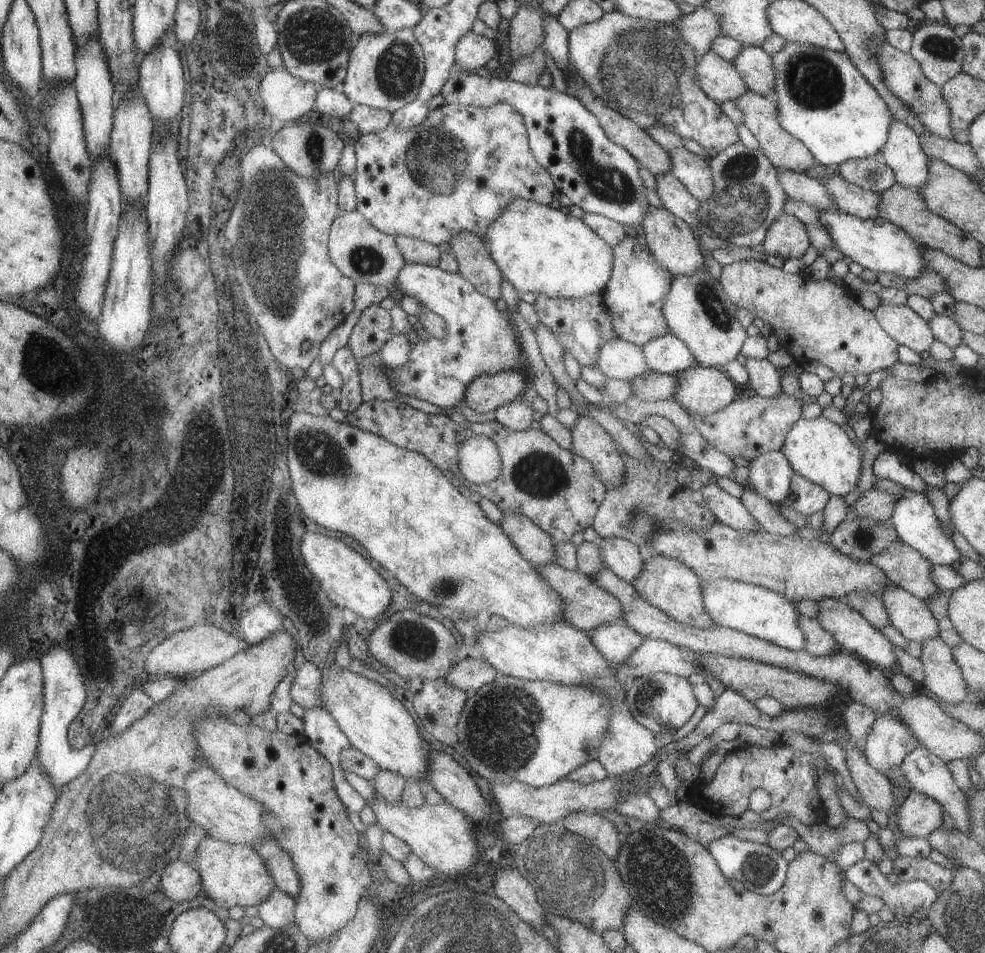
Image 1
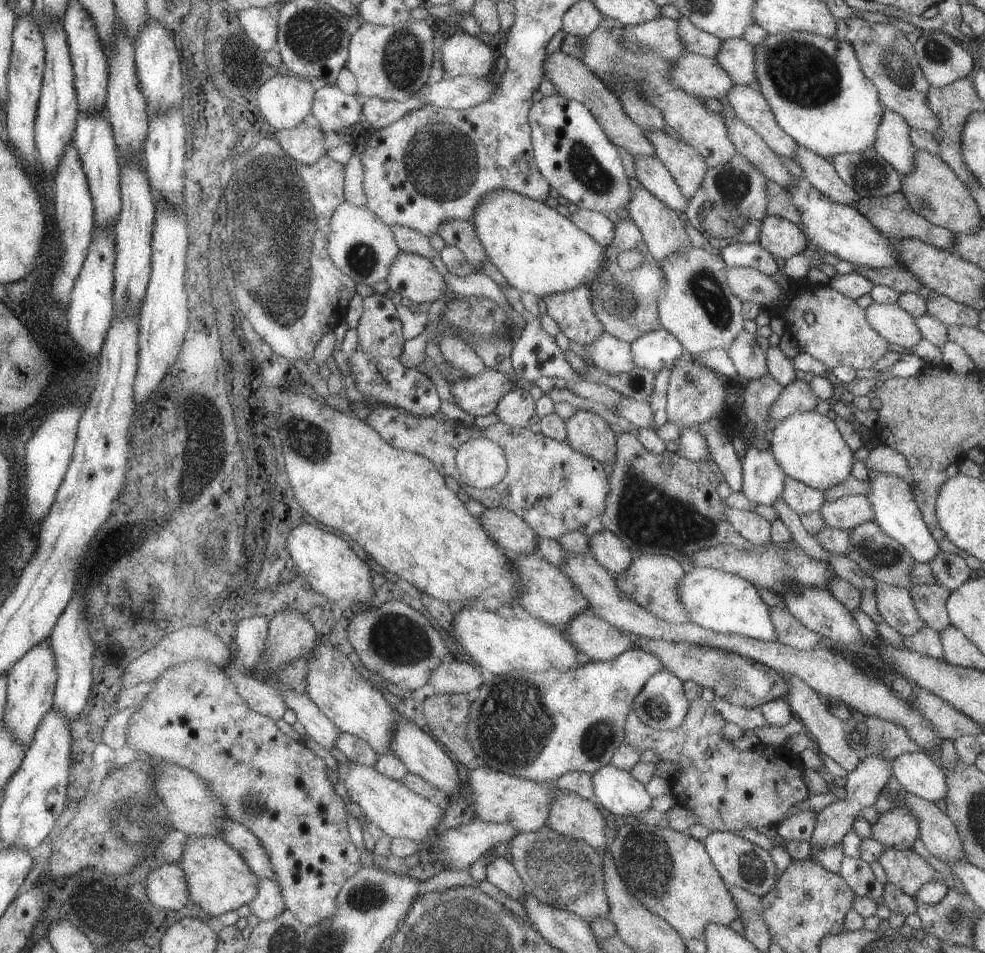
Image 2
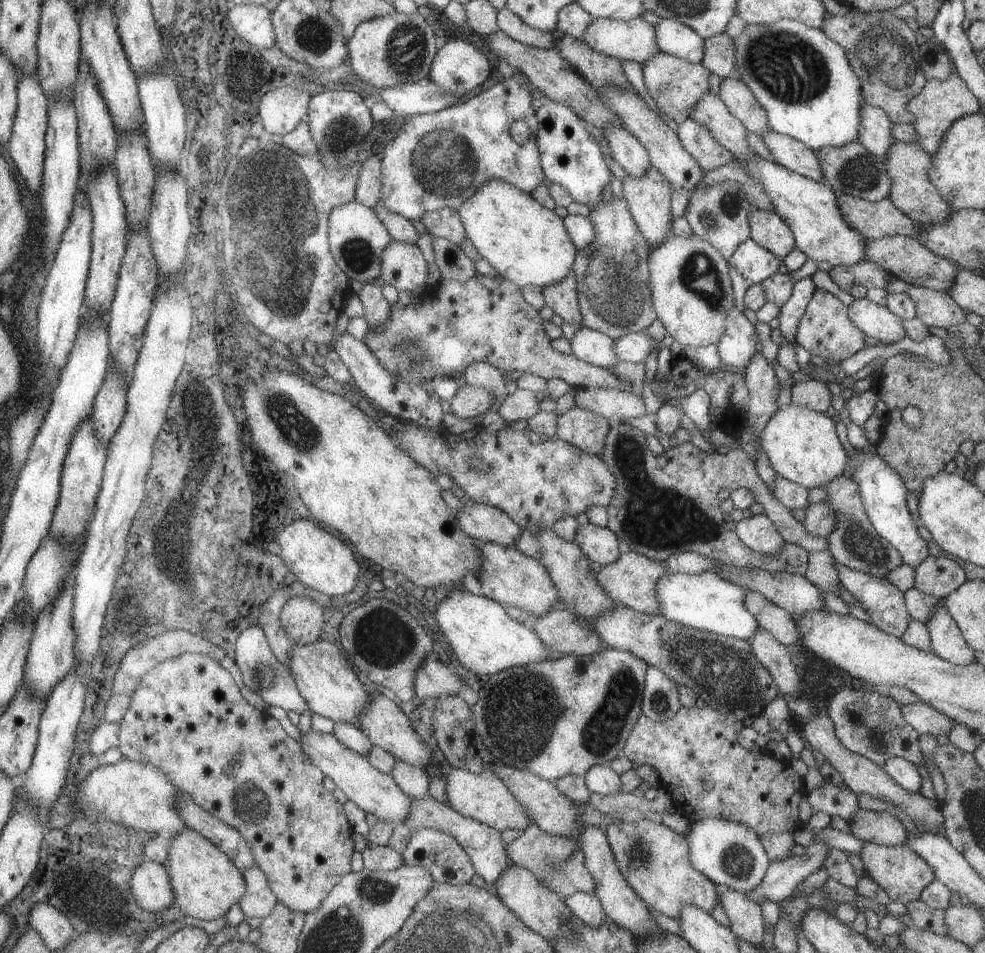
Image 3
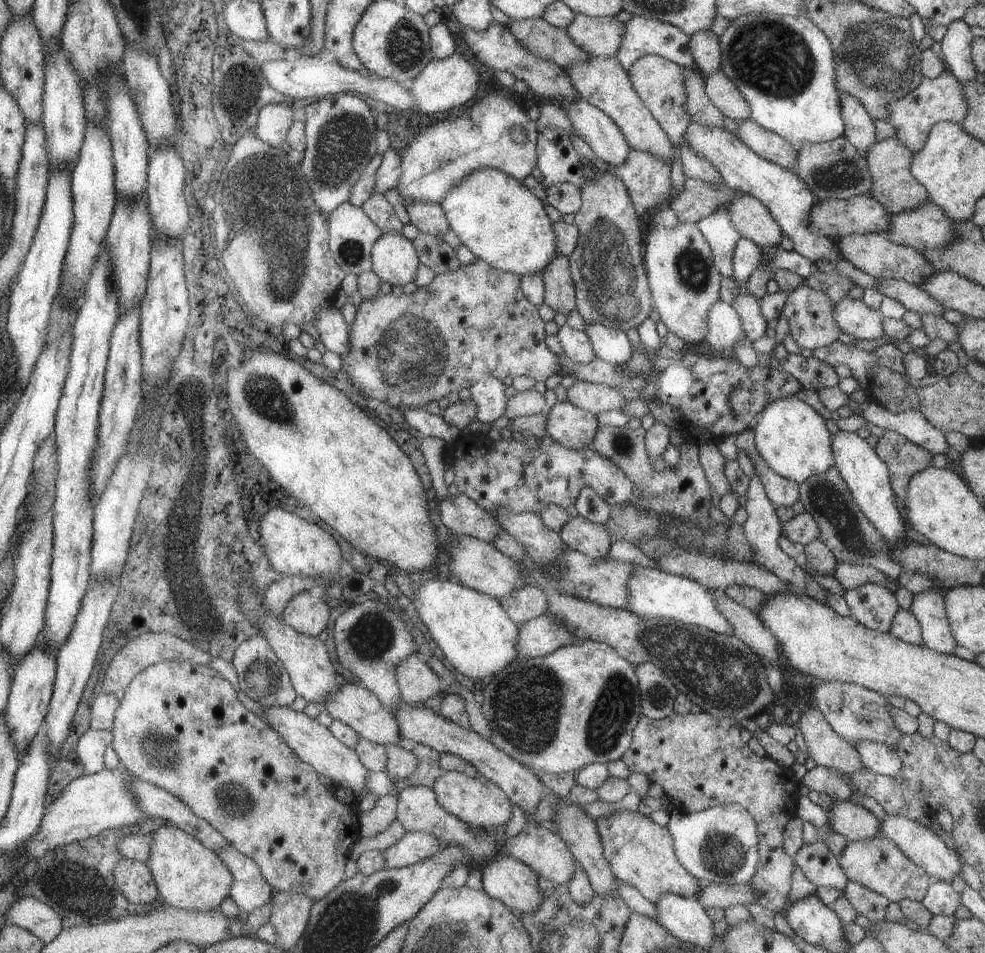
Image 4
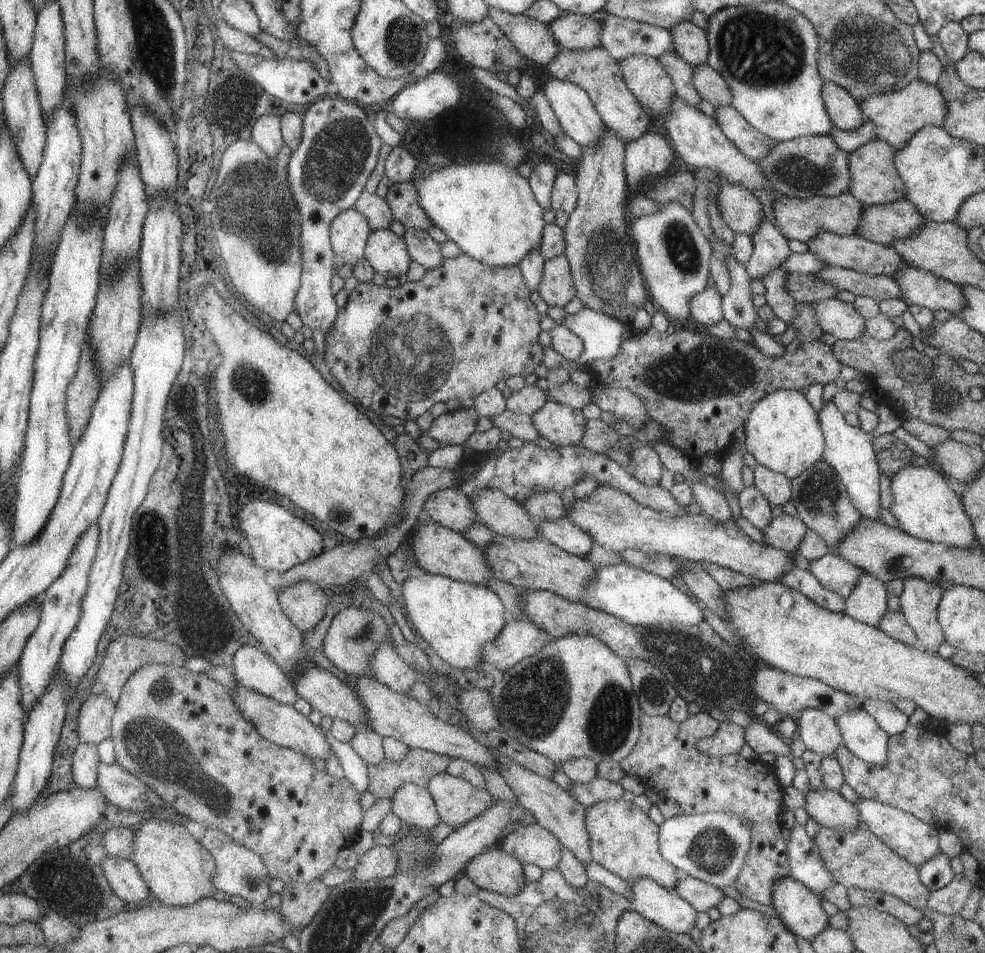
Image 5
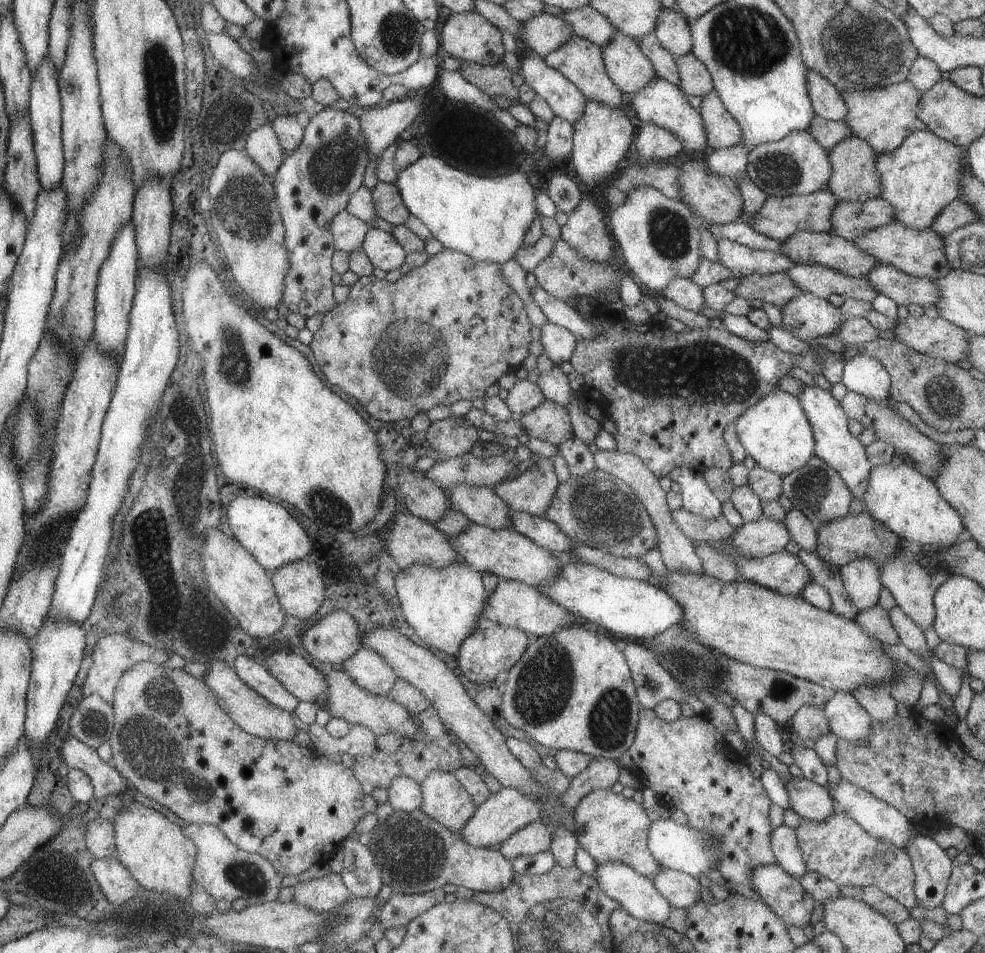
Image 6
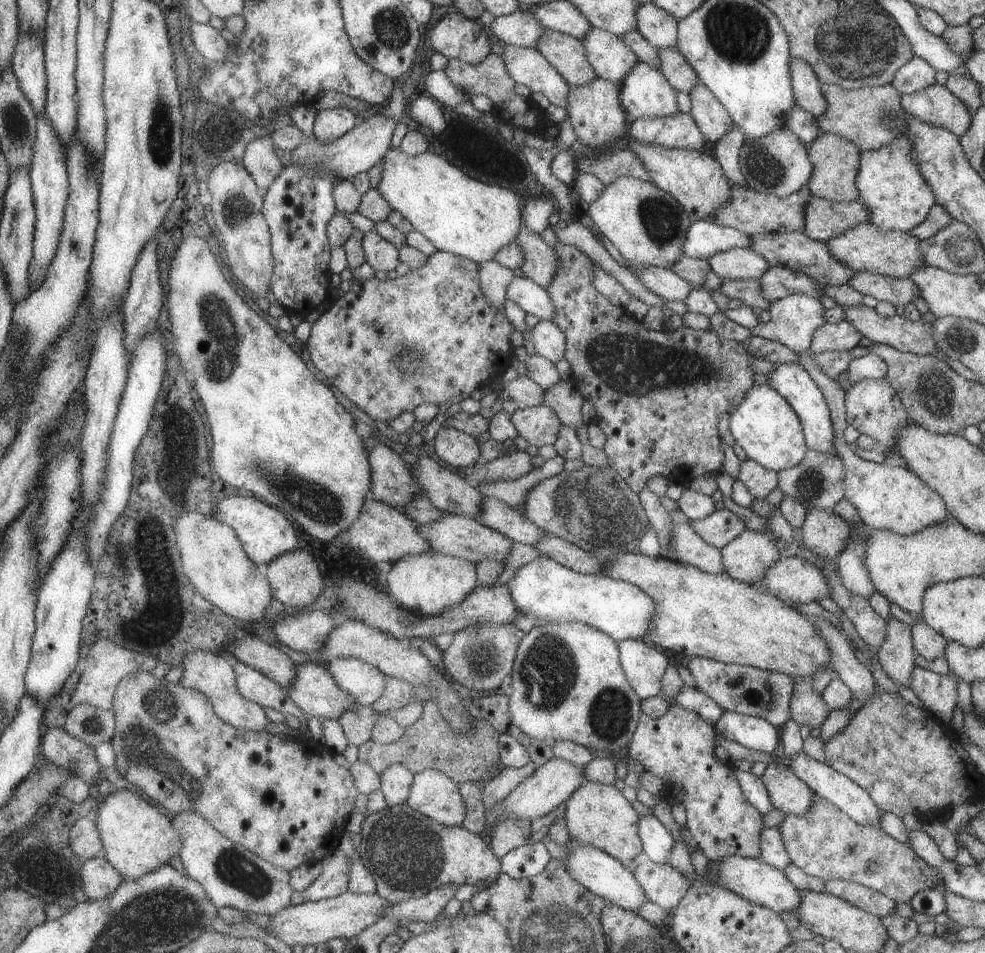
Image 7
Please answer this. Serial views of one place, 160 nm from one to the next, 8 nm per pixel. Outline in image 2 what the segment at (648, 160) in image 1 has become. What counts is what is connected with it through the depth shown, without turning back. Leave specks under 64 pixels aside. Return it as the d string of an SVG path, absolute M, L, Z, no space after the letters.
M562 51L544 56L542 76L545 77L558 95L566 99L579 101L595 117L607 140L616 147L624 148L631 156L651 156L654 154L651 144L641 130L622 109L619 99L603 84L602 80L592 73L581 60L570 57Z

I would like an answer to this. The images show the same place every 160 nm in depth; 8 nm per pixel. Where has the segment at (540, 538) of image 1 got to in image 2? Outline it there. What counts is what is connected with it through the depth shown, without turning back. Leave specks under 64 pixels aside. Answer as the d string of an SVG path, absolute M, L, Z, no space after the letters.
M486 508L476 519L485 534L503 550L507 558L535 552L535 532L513 512L502 508Z

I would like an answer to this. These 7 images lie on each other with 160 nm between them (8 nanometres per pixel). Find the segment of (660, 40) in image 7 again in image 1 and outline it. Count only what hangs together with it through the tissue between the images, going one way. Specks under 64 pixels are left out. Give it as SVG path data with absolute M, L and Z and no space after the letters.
M760 46L743 47L732 60L747 89L773 98L775 73L771 57Z

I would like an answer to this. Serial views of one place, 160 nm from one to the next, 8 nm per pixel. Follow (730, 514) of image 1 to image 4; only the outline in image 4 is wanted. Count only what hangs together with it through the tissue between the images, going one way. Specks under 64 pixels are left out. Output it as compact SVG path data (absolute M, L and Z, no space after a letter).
M757 475L748 480L745 496L745 510L747 518L741 525L743 534L752 548L752 560L759 566L774 574L787 587L793 587L795 591L805 592L805 571L799 567L793 559L783 553L777 546L777 539L781 535L782 522L779 521L775 508L767 498L764 488L761 486Z

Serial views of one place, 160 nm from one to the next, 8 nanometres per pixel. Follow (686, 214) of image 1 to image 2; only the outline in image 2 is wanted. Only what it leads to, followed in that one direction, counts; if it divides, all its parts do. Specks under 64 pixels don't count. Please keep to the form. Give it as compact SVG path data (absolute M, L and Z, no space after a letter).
M633 155L635 178L641 187L646 188L656 199L662 200L677 214L684 212L688 200L679 192L675 181L663 163L651 156Z

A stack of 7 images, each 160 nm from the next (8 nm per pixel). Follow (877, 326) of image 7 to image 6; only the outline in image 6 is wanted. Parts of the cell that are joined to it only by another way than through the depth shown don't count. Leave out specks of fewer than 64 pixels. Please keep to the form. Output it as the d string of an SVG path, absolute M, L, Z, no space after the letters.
M923 314L919 318L907 316L903 317L903 320L899 318L895 318L895 320L895 325L890 329L894 338L906 344L910 349L950 363L966 358L967 335L965 331L945 319L939 316L933 319Z

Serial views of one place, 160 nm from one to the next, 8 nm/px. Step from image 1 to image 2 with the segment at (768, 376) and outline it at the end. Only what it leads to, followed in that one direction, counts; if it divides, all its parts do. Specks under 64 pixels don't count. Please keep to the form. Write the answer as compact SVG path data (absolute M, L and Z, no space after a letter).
M743 328L726 348L736 374L748 381L767 373L764 350L757 345L755 337Z

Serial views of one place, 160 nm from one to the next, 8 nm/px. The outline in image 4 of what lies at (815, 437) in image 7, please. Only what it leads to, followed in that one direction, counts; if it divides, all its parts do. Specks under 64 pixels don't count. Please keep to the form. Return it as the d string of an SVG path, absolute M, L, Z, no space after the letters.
M838 430L831 435L830 447L832 450L834 465L837 467L841 478L850 490L852 499L865 515L865 518L873 525L873 528L887 543L904 542L906 538L903 530L903 522L897 512L894 492L890 487L890 476L885 463L877 456L874 448L871 448L864 438L857 433Z

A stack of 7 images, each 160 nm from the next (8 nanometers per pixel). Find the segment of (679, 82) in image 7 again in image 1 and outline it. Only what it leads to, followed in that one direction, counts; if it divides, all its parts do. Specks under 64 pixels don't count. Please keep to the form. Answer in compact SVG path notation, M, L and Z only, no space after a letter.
M747 89L734 100L735 106L741 111L742 124L749 129L758 142L758 149L767 157L775 169L782 168L793 172L804 173L809 167L816 164L812 154L802 142L785 132L776 115L776 104L773 98L761 96Z

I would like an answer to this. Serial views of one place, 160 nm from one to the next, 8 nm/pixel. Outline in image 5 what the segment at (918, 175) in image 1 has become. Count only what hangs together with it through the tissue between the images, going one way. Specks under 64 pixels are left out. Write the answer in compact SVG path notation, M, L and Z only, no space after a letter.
M822 80L820 88L824 112L834 127L853 130L865 119L861 116L858 102L844 89L828 80Z

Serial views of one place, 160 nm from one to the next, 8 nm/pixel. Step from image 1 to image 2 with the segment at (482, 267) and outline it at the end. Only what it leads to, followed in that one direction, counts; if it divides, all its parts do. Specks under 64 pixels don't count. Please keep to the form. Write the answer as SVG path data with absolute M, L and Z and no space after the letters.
M448 220L438 224L436 234L439 238L442 238L445 245L449 244L458 248L463 256L474 266L474 272L481 272L481 266L487 262L485 251L479 242L479 239L475 236L472 222L468 220Z

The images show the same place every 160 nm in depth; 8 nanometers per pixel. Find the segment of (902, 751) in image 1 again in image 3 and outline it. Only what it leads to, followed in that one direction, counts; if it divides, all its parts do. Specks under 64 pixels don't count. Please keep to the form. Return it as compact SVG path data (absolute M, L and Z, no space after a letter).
M812 843L805 848L801 857L792 855L781 861L771 861L759 884L745 893L748 899L759 906L764 900L779 904L783 899L787 899L798 882L820 868L821 861L829 850L819 843Z

